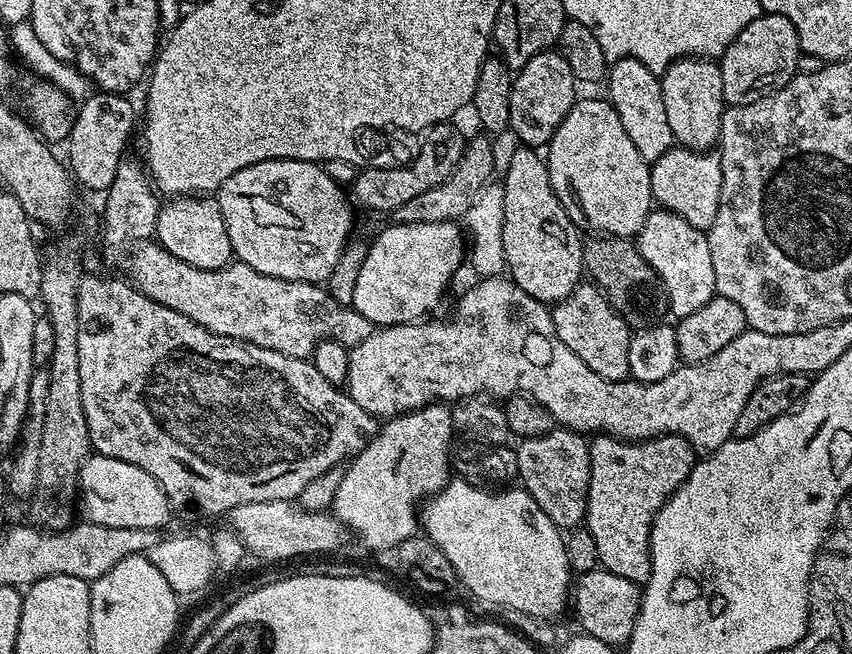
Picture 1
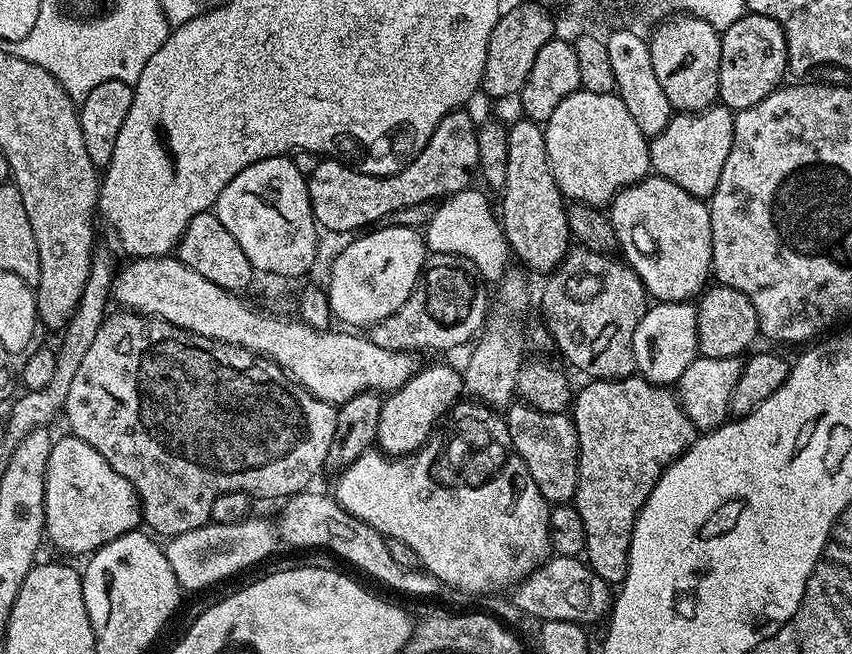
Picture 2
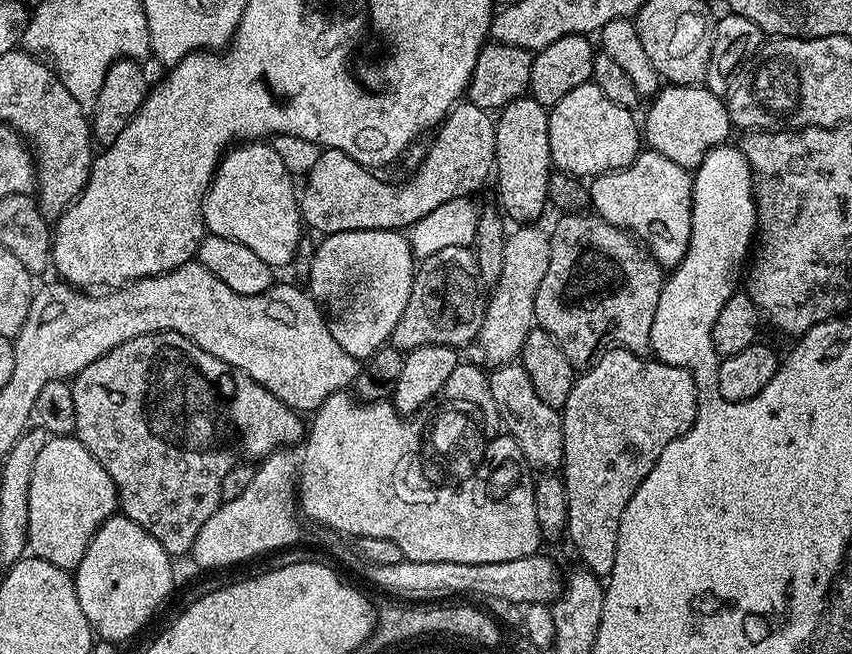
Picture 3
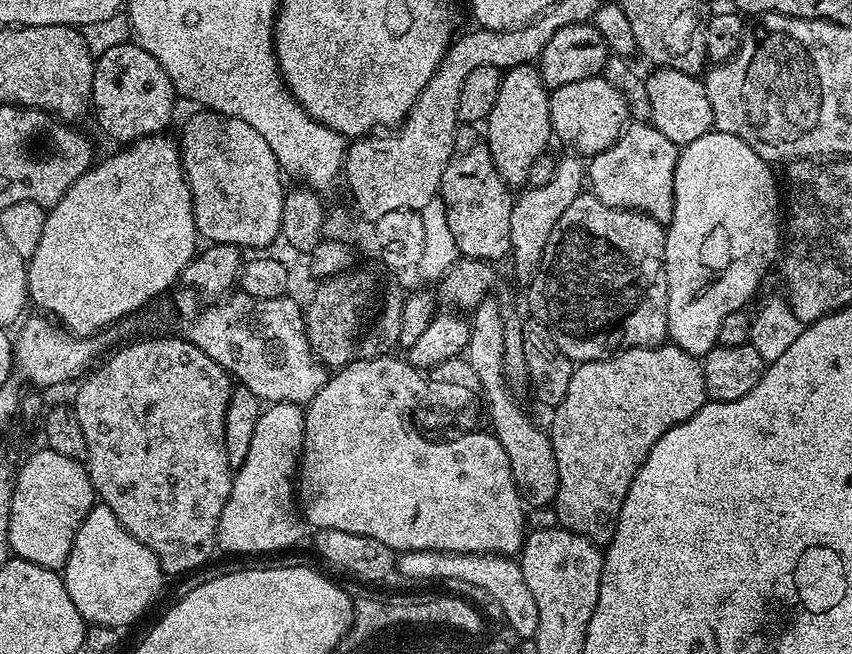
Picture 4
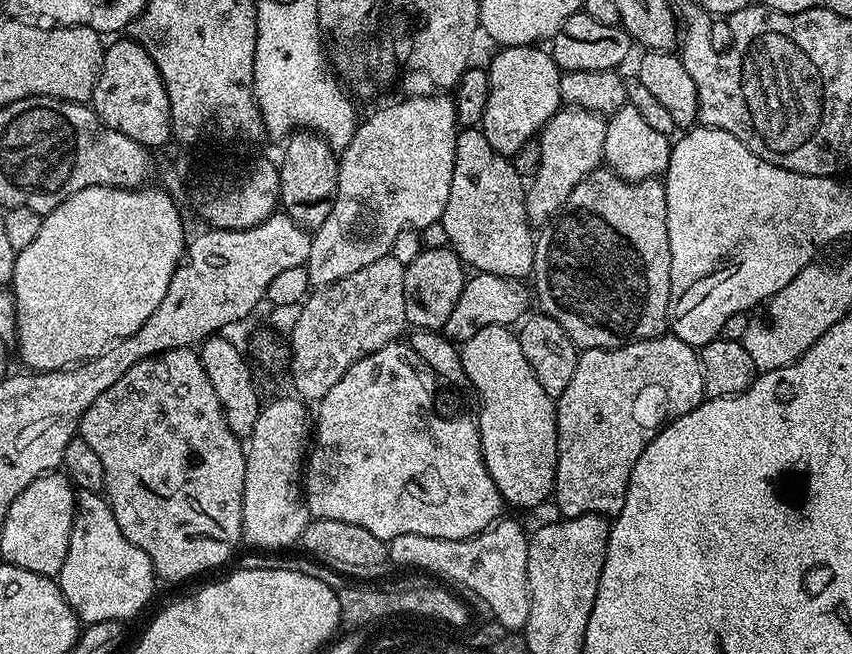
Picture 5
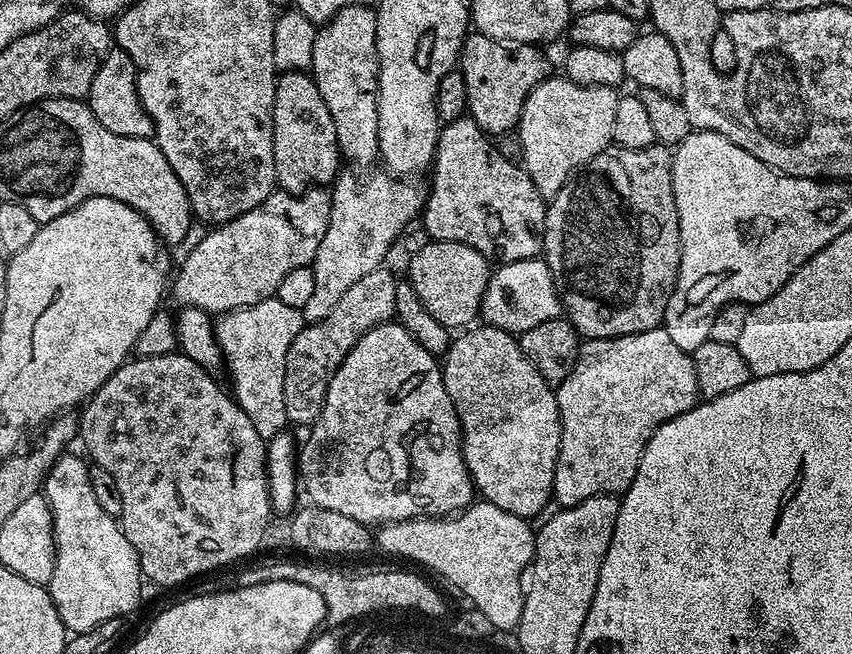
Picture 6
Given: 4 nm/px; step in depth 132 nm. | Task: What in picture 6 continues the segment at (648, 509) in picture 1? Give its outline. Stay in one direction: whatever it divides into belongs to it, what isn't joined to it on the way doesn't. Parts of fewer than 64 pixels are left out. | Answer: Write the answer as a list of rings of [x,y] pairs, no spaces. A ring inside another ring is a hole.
[[[662,326],[654,330],[646,330],[642,334],[630,334],[629,336],[615,336],[609,340],[585,339],[580,345],[580,353],[566,378],[555,389],[558,410],[560,411],[560,449],[558,450],[558,462],[554,470],[554,482],[552,483],[552,495],[555,503],[560,508],[578,506],[578,502],[586,502],[586,498],[595,496],[620,496],[627,492],[634,482],[634,474],[638,474],[638,466],[642,462],[642,454],[650,442],[650,438],[666,422],[670,422],[675,416],[686,414],[690,409],[697,407],[701,399],[698,390],[698,378],[694,374],[694,362],[687,351],[680,349],[681,341],[671,336]]]

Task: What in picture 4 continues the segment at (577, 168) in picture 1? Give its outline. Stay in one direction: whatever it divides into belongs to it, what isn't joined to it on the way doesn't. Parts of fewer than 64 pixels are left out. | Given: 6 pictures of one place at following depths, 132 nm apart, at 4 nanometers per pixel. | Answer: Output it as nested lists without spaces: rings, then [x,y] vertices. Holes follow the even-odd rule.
[[[603,75],[582,78],[582,82],[569,82],[567,86],[553,88],[548,101],[555,139],[569,144],[573,153],[584,158],[597,156],[609,148],[624,133],[630,120],[622,94],[618,94],[618,90],[614,90],[614,86],[610,86]]]

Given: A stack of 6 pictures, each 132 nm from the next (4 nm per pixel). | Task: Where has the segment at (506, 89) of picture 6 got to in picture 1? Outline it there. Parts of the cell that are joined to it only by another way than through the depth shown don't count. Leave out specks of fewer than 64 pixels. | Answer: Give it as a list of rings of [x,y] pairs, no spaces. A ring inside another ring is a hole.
[[[516,146],[508,160],[502,187],[502,250],[507,275],[530,298],[541,300],[545,306],[555,306],[582,282],[585,237],[570,214],[566,214],[562,202],[558,202],[558,194],[550,186],[545,157],[537,149]]]

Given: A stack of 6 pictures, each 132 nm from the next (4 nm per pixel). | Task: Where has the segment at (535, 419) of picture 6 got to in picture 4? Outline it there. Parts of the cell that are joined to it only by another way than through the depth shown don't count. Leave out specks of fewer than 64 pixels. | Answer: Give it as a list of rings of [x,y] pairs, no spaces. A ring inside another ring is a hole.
[[[495,299],[483,300],[470,313],[470,342],[466,349],[466,359],[480,379],[480,387],[488,405],[486,411],[490,417],[490,428],[502,442],[506,458],[510,458],[510,470],[514,474],[516,488],[524,497],[525,505],[544,508],[553,503],[558,490],[558,466],[552,449],[552,438],[528,417],[528,412],[516,401],[511,392],[510,383],[504,375],[503,336],[504,324]]]

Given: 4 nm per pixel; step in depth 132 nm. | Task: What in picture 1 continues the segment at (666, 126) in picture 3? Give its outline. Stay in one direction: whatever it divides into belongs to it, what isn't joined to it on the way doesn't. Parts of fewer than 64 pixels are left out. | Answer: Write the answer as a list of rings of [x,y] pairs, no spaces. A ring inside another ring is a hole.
[[[673,146],[662,158],[651,161],[650,186],[653,201],[667,212],[678,214],[690,226],[711,228],[718,214],[722,194],[722,162],[715,151],[695,152],[689,148]]]

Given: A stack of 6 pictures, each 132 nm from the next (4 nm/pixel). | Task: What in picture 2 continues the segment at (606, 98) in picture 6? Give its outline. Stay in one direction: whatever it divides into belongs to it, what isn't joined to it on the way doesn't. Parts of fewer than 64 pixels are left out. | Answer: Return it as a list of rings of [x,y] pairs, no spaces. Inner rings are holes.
[[[509,270],[505,272],[503,279],[499,281],[498,287],[494,292],[494,311],[484,321],[483,329],[479,336],[476,337],[471,345],[472,353],[468,356],[468,365],[463,365],[462,375],[464,378],[464,390],[470,397],[477,396],[481,405],[487,406],[489,409],[504,410],[513,403],[516,396],[516,383],[518,382],[518,370],[522,363],[524,352],[524,340],[526,344],[526,328],[520,325],[520,316],[516,312],[524,312],[528,308],[528,288],[524,285],[523,271],[515,272]]]

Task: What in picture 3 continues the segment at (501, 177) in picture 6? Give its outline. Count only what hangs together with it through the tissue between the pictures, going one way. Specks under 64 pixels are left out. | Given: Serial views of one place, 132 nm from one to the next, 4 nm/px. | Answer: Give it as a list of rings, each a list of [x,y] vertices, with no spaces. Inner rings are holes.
[[[461,102],[448,111],[448,115],[440,121],[435,129],[434,135],[436,137],[433,138],[432,145],[429,146],[428,153],[424,156],[424,161],[417,166],[416,173],[405,184],[387,184],[386,181],[376,177],[379,175],[375,171],[365,168],[354,158],[342,154],[342,150],[323,149],[318,162],[314,162],[314,166],[310,166],[310,170],[303,177],[304,188],[302,184],[298,192],[301,221],[307,227],[309,224],[314,231],[320,232],[319,234],[324,236],[357,232],[358,230],[394,232],[411,229],[413,224],[426,218],[426,214],[430,214],[430,210],[442,206],[442,202],[450,202],[459,196],[475,197],[475,192],[487,180],[489,183],[496,163],[496,121],[490,115],[489,109]]]

